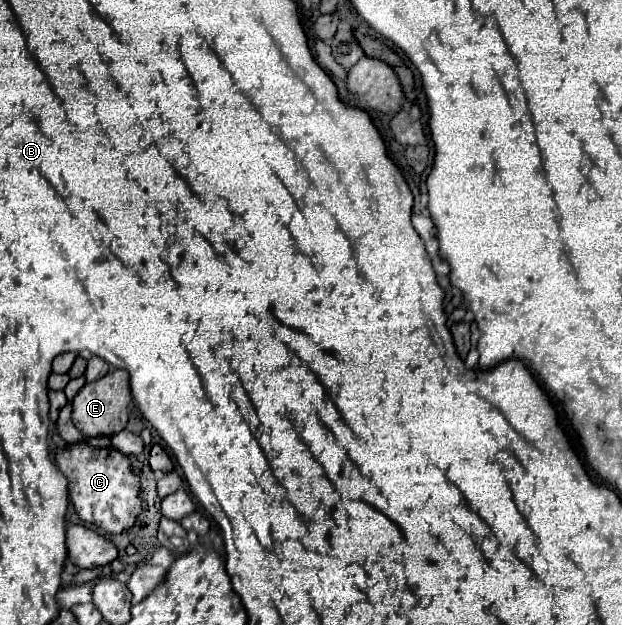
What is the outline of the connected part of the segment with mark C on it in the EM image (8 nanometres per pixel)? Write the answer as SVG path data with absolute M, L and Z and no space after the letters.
M72 443L72 445L66 445L66 447L56 451L56 465L70 479L70 501L84 523L92 523L98 529L106 531L108 535L118 535L136 523L136 517L142 513L140 475L134 473L128 455L124 455L112 447L96 449L96 447L90 447L86 443Z

